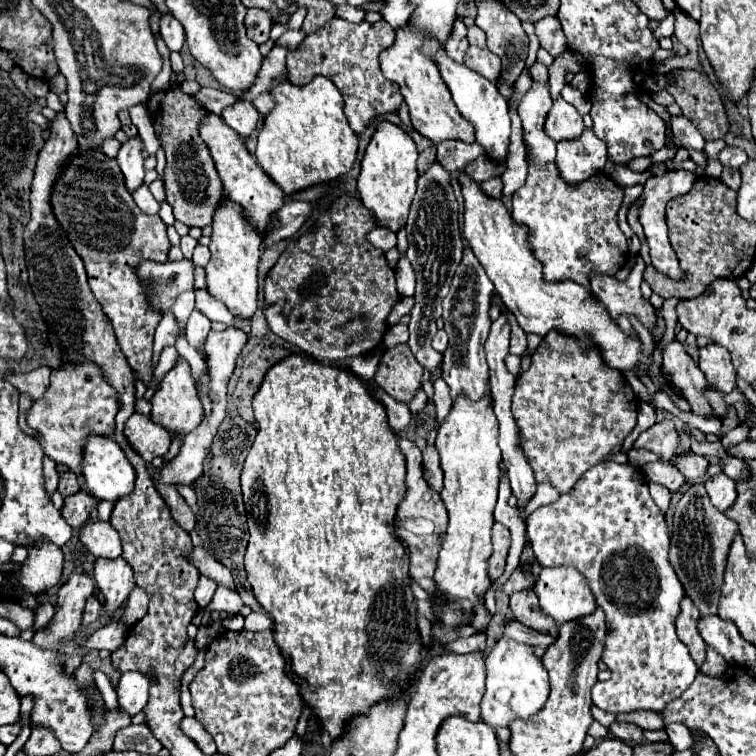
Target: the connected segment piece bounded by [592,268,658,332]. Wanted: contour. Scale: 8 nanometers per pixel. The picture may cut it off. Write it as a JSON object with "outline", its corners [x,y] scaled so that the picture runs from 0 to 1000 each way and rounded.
{"outline":[[[839,354],[823,373],[812,365],[788,365],[788,370],[783,370],[783,386],[802,402],[810,423],[825,415],[831,421],[844,421],[852,434],[865,439],[870,434],[870,415],[860,397],[849,392],[847,373],[849,357]]]}

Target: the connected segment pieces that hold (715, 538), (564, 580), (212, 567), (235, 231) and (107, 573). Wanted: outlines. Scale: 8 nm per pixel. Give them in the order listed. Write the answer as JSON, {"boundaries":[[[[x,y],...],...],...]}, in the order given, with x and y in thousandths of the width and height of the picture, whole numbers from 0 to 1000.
{"boundaries":[[[[918,640],[899,659],[892,680],[892,701],[886,714],[886,746],[894,754],[897,767],[907,780],[907,788],[926,807],[926,815],[950,812],[963,730],[974,706],[976,693],[971,688],[963,688],[939,667],[929,640]]],[[[757,749],[717,751],[709,762],[706,783],[717,810],[738,825],[783,812],[788,804],[778,770]]],[[[257,725],[257,730],[254,730],[254,743],[259,746],[262,757],[267,757],[267,762],[283,767],[288,775],[296,775],[296,778],[302,778],[302,780],[312,780],[307,757],[304,757],[296,746],[291,746],[283,735],[278,735],[275,728],[270,728],[270,725]]],[[[302,262],[291,265],[286,280],[283,280],[283,294],[280,294],[280,312],[278,312],[278,333],[280,341],[272,349],[272,376],[278,389],[296,399],[299,407],[323,421],[331,423],[333,415],[339,413],[339,389],[341,389],[341,344],[344,344],[344,325],[347,325],[347,307],[336,302],[336,296],[328,294],[328,286],[323,275],[312,267],[304,267]]],[[[156,735],[153,741],[130,738],[124,743],[124,765],[132,783],[140,788],[140,807],[148,812],[156,802],[167,796],[172,783],[180,778],[175,749]]]]}

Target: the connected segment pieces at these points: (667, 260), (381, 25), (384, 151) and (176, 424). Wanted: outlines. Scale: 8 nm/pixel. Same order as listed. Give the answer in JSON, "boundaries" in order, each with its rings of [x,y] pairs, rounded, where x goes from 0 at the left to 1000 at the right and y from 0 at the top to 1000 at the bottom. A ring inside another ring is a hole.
{"boundaries":[[[[892,225],[892,228],[881,228],[878,233],[862,233],[857,235],[857,241],[852,243],[852,254],[847,257],[847,272],[844,272],[844,288],[847,288],[847,296],[852,299],[852,310],[854,310],[854,317],[857,317],[857,325],[860,325],[860,341],[862,341],[862,349],[870,360],[892,368],[892,370],[905,370],[907,368],[907,360],[899,354],[899,347],[897,347],[897,339],[886,323],[886,315],[884,315],[884,299],[881,299],[881,270],[892,262],[899,262],[905,257],[913,254],[915,243],[921,241],[921,233],[910,225]]],[[[444,24],[439,32],[431,32],[413,48],[405,48],[394,66],[381,69],[381,103],[386,111],[407,111],[418,98],[437,103],[455,127],[455,148],[466,172],[476,177],[497,151],[521,148],[532,135],[526,111],[508,103],[500,82],[500,71],[519,61],[521,48],[524,42],[519,34],[513,34],[513,29],[466,32],[460,26]]],[[[513,159],[497,164],[495,180],[484,193],[479,209],[479,225],[474,233],[474,257],[481,272],[497,286],[500,299],[513,299],[521,302],[521,307],[526,307],[537,296],[540,275],[550,254],[550,238],[553,238],[550,212],[553,212],[550,188],[529,167],[516,164]]],[[[238,471],[233,476],[230,487],[214,500],[212,513],[201,524],[201,548],[198,548],[198,553],[206,556],[209,561],[214,561],[217,566],[222,566],[228,574],[249,574],[267,558],[267,553],[270,553],[267,532],[262,529],[254,489],[251,489],[251,481],[246,479],[246,474]]]]}

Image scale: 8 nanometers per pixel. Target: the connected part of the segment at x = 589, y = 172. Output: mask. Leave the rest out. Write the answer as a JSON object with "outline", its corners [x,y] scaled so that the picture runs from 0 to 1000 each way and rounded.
{"outline":[[[772,172],[767,185],[738,188],[735,220],[749,243],[767,243],[799,225],[802,196],[783,172]]]}

